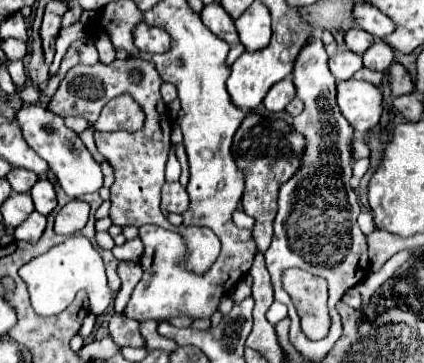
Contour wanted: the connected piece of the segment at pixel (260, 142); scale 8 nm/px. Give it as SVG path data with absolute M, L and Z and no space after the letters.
M255 111L243 119L241 127L233 137L233 157L239 169L245 173L243 209L245 213L257 213L253 225L253 237L261 253L267 251L273 237L273 217L277 211L277 191L295 169L299 169L299 155L303 155L303 135L295 135L283 119L263 117Z

